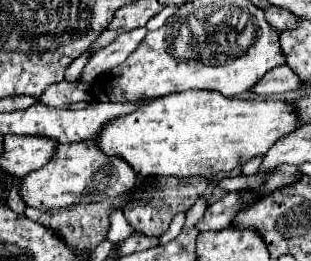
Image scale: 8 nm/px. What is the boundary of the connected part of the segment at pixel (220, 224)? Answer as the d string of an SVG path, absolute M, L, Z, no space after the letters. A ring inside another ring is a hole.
M225 193L221 199L213 201L207 211L203 221L199 221L197 229L199 231L217 231L217 229L225 229L227 225L233 223L233 217L237 215L237 211L241 211L245 205L239 205L239 197L235 197L235 193Z

